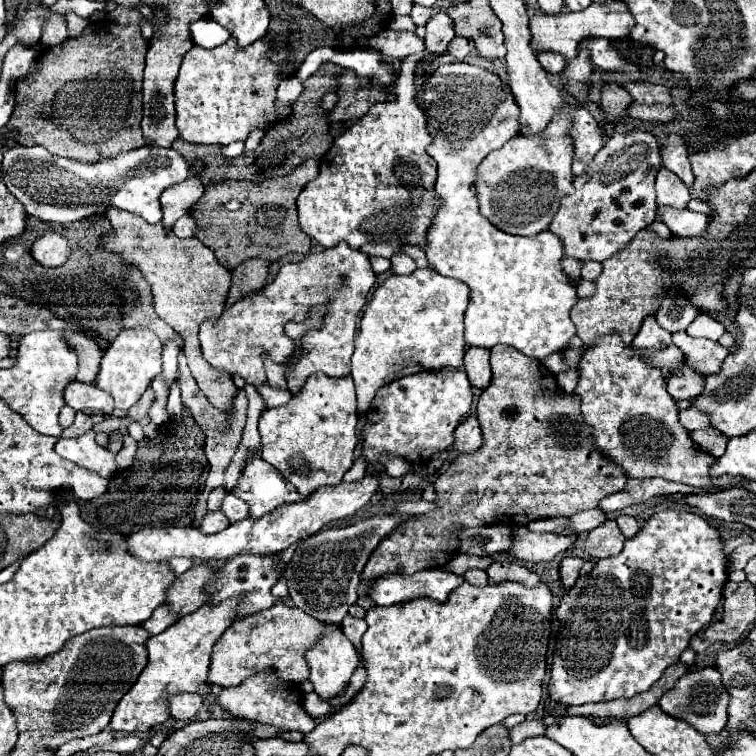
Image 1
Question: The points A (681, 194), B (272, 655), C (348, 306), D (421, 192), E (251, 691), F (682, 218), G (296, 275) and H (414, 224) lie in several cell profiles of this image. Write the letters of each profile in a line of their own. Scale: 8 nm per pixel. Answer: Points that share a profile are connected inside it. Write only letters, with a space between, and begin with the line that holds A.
A
B
C G
D H
E
F

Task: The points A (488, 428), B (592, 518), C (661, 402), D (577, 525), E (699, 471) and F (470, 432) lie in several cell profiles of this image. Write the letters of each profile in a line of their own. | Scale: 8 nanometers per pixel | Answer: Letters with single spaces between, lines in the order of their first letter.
A
B D
C E
F

